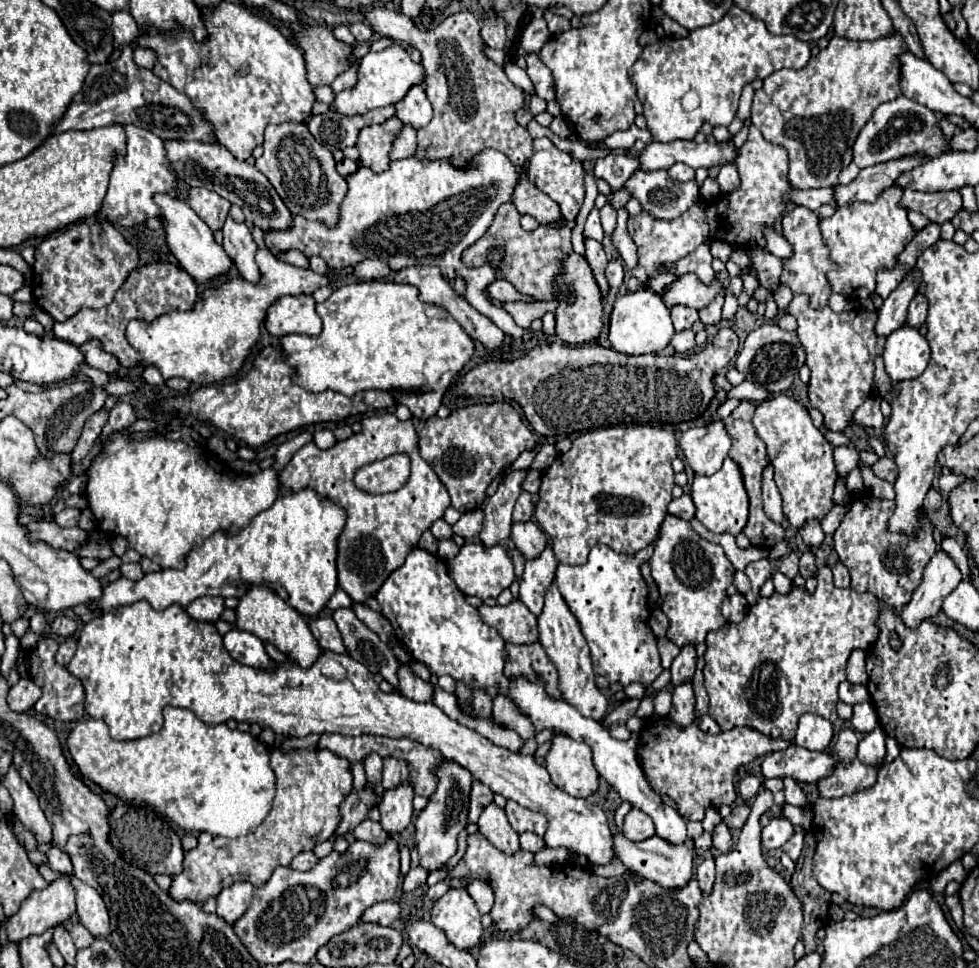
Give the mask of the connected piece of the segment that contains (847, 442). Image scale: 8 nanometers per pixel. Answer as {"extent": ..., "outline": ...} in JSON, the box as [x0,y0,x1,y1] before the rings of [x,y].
{"extent":[826,432,854,448],"outline":[[[826,432],[826,438],[832,446],[848,446],[854,448],[854,442],[850,438],[846,438],[842,432]]]}

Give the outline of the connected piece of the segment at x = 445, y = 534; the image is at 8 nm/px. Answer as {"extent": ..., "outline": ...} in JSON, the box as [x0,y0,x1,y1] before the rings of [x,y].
{"extent":[430,520,452,540],"outline":[[[436,520],[430,528],[430,532],[434,534],[436,540],[442,540],[442,538],[452,538],[452,526],[446,522],[446,520]]]}

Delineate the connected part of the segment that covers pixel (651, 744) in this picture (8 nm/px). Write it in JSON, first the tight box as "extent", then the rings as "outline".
{"extent":[638,718,792,820],"outline":[[[646,718],[644,728],[640,732],[638,744],[638,760],[644,768],[644,774],[650,786],[660,792],[668,794],[676,800],[678,810],[690,820],[702,820],[704,810],[710,804],[722,806],[732,804],[736,800],[734,790],[734,774],[738,766],[756,760],[758,756],[766,756],[774,750],[786,750],[792,742],[786,738],[772,738],[760,734],[752,728],[735,727],[720,734],[704,734],[698,728],[698,720],[692,722],[688,728],[678,728],[672,720],[660,718]]]}

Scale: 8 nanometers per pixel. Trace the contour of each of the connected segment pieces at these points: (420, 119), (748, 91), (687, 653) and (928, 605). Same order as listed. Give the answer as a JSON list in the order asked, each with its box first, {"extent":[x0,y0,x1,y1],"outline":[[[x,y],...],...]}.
[{"extent":[394,84,432,130],"outline":[[[416,84],[408,90],[408,94],[394,104],[396,116],[404,122],[414,126],[416,130],[426,126],[432,118],[432,104],[428,102],[428,96],[424,92],[422,84]]]},{"extent":[736,84,754,120],"outline":[[[748,84],[748,86],[742,90],[740,106],[738,106],[738,112],[736,112],[736,116],[738,116],[740,120],[748,120],[748,118],[750,118],[750,114],[752,114],[752,96],[754,96],[754,90],[752,90],[752,86]]]},{"extent":[670,646,696,686],"outline":[[[686,646],[672,662],[672,668],[670,668],[672,686],[676,686],[676,682],[690,682],[694,676],[694,670],[696,670],[696,650],[694,646]]]},{"extent":[900,552,962,628],"outline":[[[936,552],[924,568],[924,578],[914,590],[912,600],[900,612],[900,620],[908,628],[916,628],[920,622],[934,618],[942,610],[942,602],[952,590],[956,590],[962,574],[946,552]]]}]

